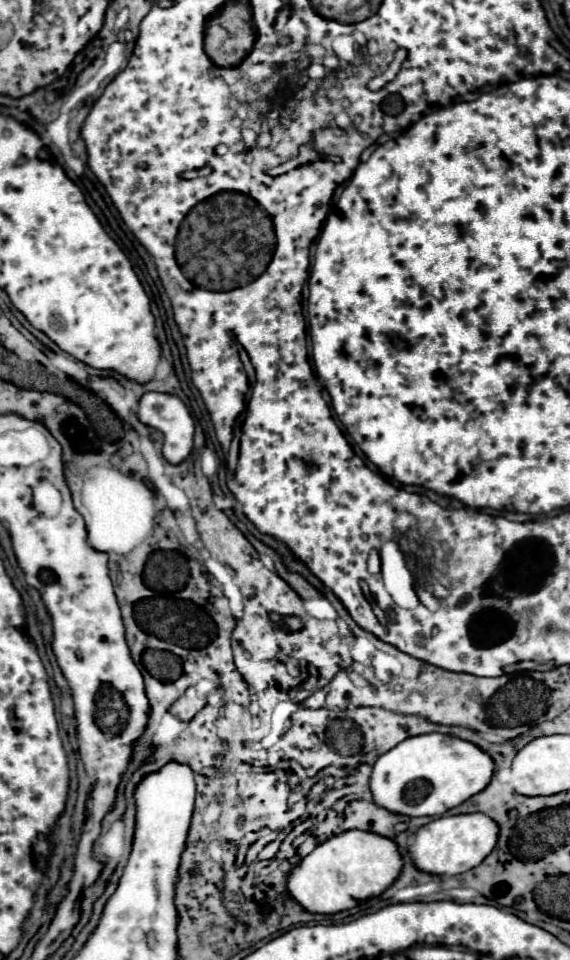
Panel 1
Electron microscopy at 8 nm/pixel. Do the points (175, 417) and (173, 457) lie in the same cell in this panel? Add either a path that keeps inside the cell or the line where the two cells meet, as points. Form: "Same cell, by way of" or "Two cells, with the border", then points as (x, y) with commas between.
Same cell, by way of (176, 454)

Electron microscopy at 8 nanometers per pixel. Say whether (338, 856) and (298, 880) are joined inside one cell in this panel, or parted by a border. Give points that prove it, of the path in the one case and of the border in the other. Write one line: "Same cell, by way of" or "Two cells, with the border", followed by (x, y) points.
Same cell, by way of (318, 861)

